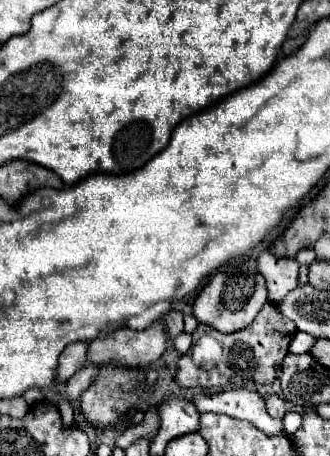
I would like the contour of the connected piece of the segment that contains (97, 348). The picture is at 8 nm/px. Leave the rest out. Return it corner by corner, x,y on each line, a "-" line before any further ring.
157,320
149,330
117,330
117,334
109,338
95,338
89,342
87,360
91,364
103,362
121,362
125,366
149,366
163,352
167,344
167,334
163,330
163,322

